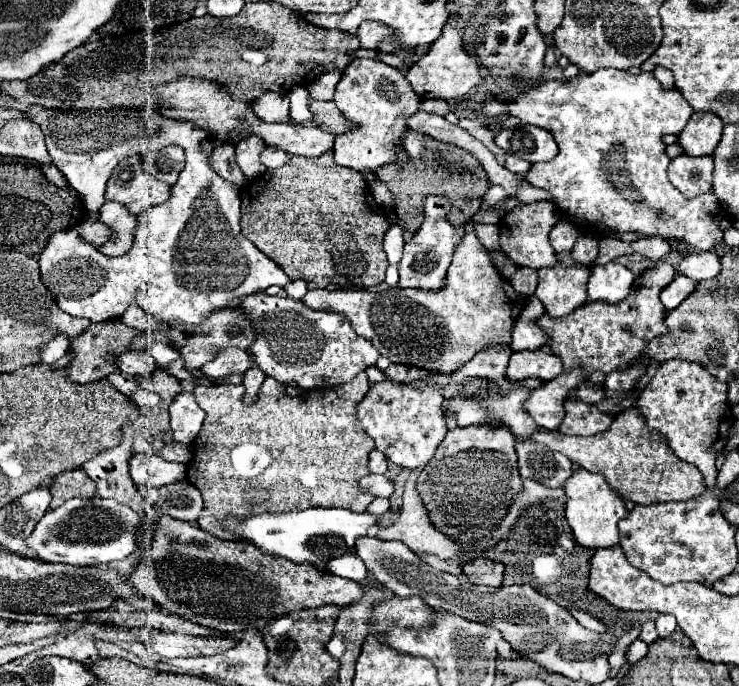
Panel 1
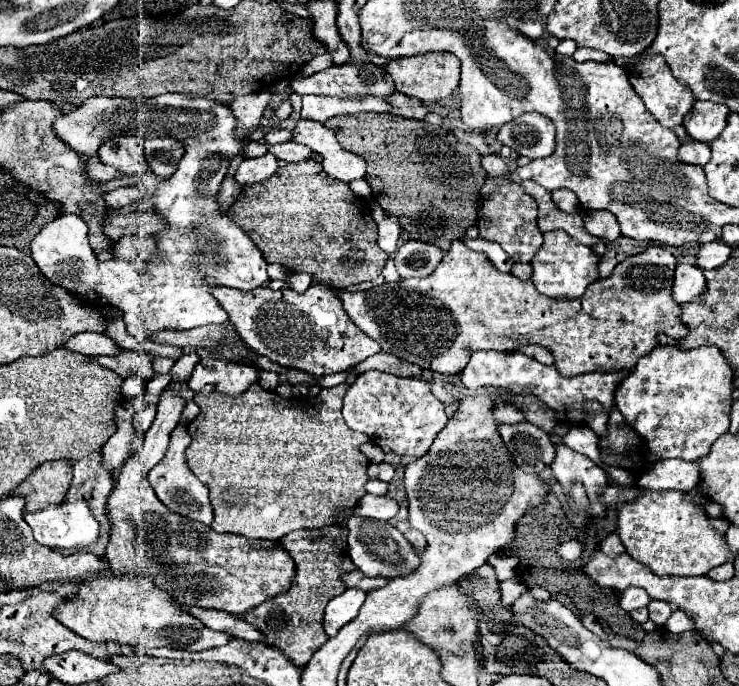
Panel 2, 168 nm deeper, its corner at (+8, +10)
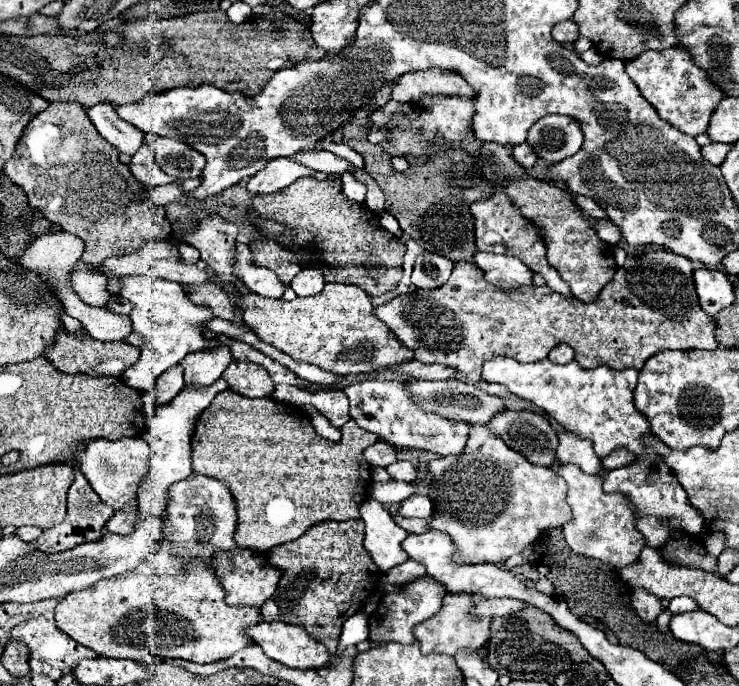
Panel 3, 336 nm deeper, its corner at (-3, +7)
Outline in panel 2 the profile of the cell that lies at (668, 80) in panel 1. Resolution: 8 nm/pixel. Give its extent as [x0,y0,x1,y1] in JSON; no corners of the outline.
[627,54,695,128]

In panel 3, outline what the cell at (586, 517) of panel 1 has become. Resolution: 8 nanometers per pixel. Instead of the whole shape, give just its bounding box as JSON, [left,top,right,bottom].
[556,431,602,475]

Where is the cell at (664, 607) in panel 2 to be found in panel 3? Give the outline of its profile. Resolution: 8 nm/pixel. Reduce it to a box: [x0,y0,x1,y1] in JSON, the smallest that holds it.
[668,597,696,615]

